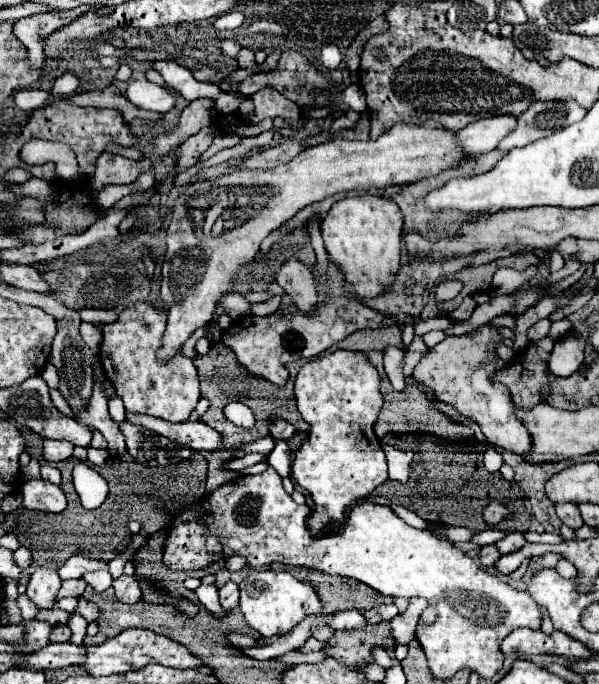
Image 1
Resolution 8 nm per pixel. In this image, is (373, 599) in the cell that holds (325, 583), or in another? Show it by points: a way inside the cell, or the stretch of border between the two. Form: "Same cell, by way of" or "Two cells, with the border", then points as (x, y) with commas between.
Same cell, by way of (332, 590)

